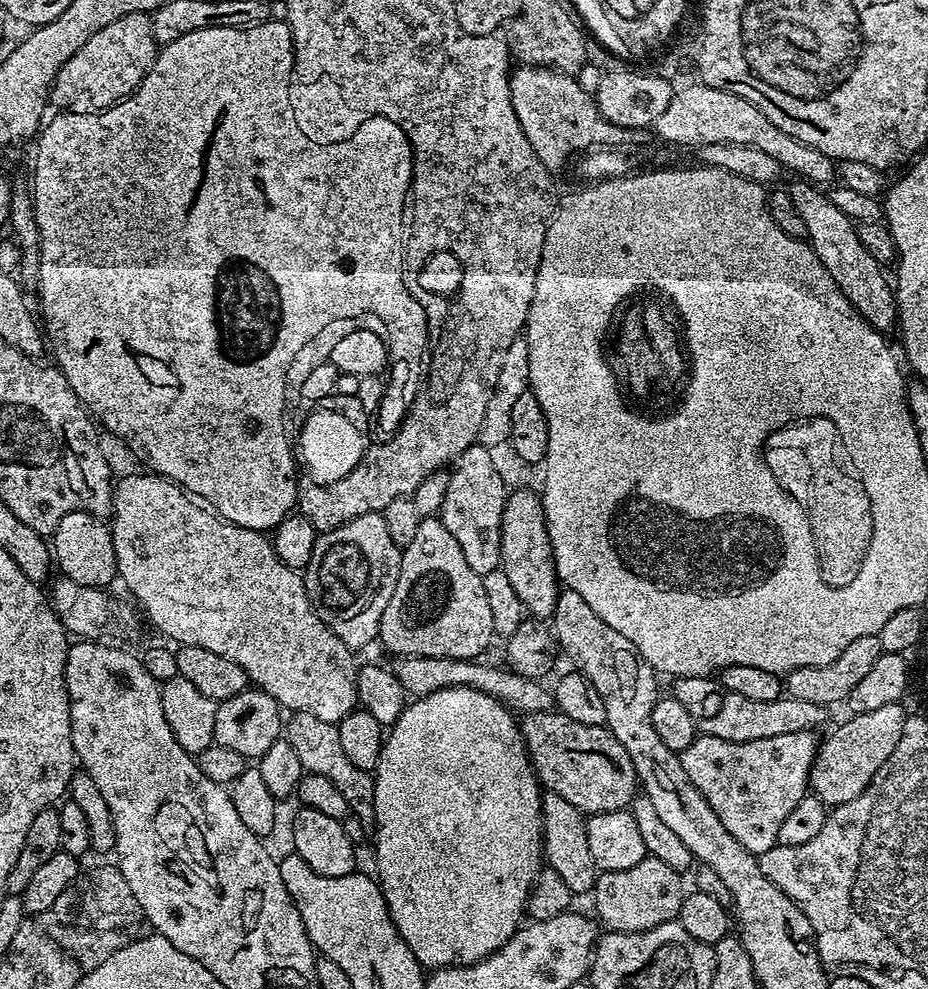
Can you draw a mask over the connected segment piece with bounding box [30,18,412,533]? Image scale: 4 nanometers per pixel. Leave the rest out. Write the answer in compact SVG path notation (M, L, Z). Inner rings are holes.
M273 18L273 19L270 19L270 20L267 20L267 21L266 21L266 23L265 23L265 24L259 24L259 25L258 25L258 26L254 26L254 27L253 27L253 28L207 28L207 29L206 29L206 30L194 30L194 34L186 34L186 35L184 35L184 37L182 37L182 38L178 38L178 42L170 42L170 43L169 43L169 44L165 44L165 45L163 45L163 47L161 47L161 48L160 48L160 49L159 49L159 51L157 51L157 54L156 54L156 60L155 60L155 61L154 61L154 63L152 63L152 65L151 65L151 66L150 66L150 70L149 70L149 71L148 71L148 73L146 73L146 75L145 75L145 76L144 76L144 77L143 77L143 78L142 78L142 82L141 82L141 83L140 83L140 84L139 84L139 86L137 86L137 88L136 88L136 89L135 89L135 90L134 90L134 91L132 91L132 92L131 92L131 93L130 93L130 95L129 95L129 96L128 96L128 97L126 97L126 99L124 99L124 100L122 100L122 101L120 101L120 103L118 103L118 104L115 104L115 106L113 106L113 107L112 107L112 108L110 108L110 109L107 109L107 110L105 110L105 111L102 111L102 112L93 112L93 113L91 113L91 114L81 114L81 113L79 113L79 112L70 112L70 111L65 111L65 112L64 112L64 113L63 113L63 114L56 114L56 115L60 115L60 116L56 116L56 117L54 117L54 118L53 118L53 120L52 120L52 121L50 121L50 120L51 120L51 119L49 119L49 120L48 120L48 121L47 121L47 123L45 123L45 124L44 124L44 125L43 125L43 127L41 127L41 129L40 129L40 131L39 131L39 133L38 133L38 139L37 139L37 140L36 140L36 141L35 141L35 144L36 144L36 143L37 143L37 144L36 144L36 165L34 165L34 166L33 166L33 168L32 168L32 188L31 188L31 187L30 187L30 195L31 195L31 198L32 198L32 209L33 209L33 210L34 210L34 214L35 214L35 215L36 215L36 221L37 221L37 222L38 222L38 230L39 230L39 231L40 231L40 275L39 275L39 277L38 277L38 283L40 283L40 308L39 308L39 304L38 304L38 312L39 312L39 315L40 315L40 316L41 316L41 317L42 317L42 328L43 328L43 331L44 331L44 332L45 332L45 333L46 333L46 340L47 340L47 343L48 343L48 344L49 344L49 345L50 345L50 352L53 352L53 354L54 354L54 355L56 355L56 360L54 360L54 364L55 364L55 367L57 367L57 368L59 368L59 370L60 370L60 372L61 372L61 374L63 374L63 375L64 375L64 377L65 377L65 378L66 378L66 382L70 382L70 390L74 390L74 394L75 394L75 395L76 395L76 397L77 397L77 398L78 398L78 399L80 399L80 400L81 400L81 402L82 402L82 403L83 403L83 404L84 404L84 406L85 406L85 408L87 408L87 409L88 409L88 411L89 411L89 413L91 413L91 415L92 415L92 416L93 416L93 417L95 417L95 419L96 419L96 420L97 420L97 421L99 421L99 423L100 423L100 424L101 424L101 425L102 425L102 428L103 428L103 429L104 429L104 430L106 430L106 431L112 431L112 432L113 432L113 433L114 433L114 434L116 434L116 435L117 435L117 436L118 436L118 438L120 438L120 439L121 439L121 440L122 440L122 442L123 442L123 443L125 443L125 444L126 444L126 446L128 446L128 447L129 447L129 448L130 448L130 450L131 450L131 451L132 451L132 452L133 452L133 454L134 454L134 456L135 456L135 457L136 457L136 458L140 458L140 457L141 457L141 456L142 456L142 455L144 455L144 460L145 460L145 462L146 462L146 463L148 463L148 464L149 464L149 466L150 466L150 467L152 467L152 468L149 468L149 469L151 469L151 471L152 471L152 472L153 472L153 473L155 473L155 475L157 475L157 476L163 476L163 477L164 477L164 479L165 479L165 480L170 480L170 481L172 481L172 483L174 483L174 484L179 484L179 485L180 485L180 487L181 487L181 488L183 488L183 489L184 489L184 491L185 491L185 492L187 492L187 493L189 493L189 494L191 494L191 495L193 495L193 496L195 496L195 497L197 497L197 498L199 498L199 499L200 499L200 500L201 500L201 501L203 501L203 503L205 503L205 504L207 504L207 505L209 505L209 506L211 506L211 507L213 507L213 508L215 508L215 509L216 509L216 511L217 511L217 512L219 512L219 513L220 513L220 515L221 515L221 516L224 516L224 517L225 517L225 518L226 518L226 519L227 519L227 520L229 520L229 521L230 521L230 522L234 522L234 523L235 523L235 524L237 524L237 525L238 525L238 526L242 526L242 527L243 527L243 528L249 528L249 529L250 529L250 530L254 530L254 531L255 531L255 532L263 532L263 533L267 533L267 532L268 532L268 531L269 531L269 530L274 530L274 529L275 529L275 528L276 528L276 527L278 527L278 526L279 526L279 524L281 524L281 523L282 523L282 521L283 521L283 520L285 520L285 518L286 518L286 517L288 517L288 516L289 516L289 514L290 514L290 513L291 513L291 512L292 512L292 511L293 511L293 509L295 509L295 508L296 508L296 507L297 507L297 504L298 504L298 483L297 483L297 484L296 484L296 470L298 470L298 460L288 460L288 456L289 456L289 454L290 454L290 453L292 453L292 452L293 452L293 451L294 451L294 448L284 448L284 436L280 436L280 395L282 395L282 382L283 382L283 380L284 380L284 368L288 368L288 360L292 360L292 352L296 352L296 348L304 348L304 347L302 347L302 346L301 346L301 344L296 344L296 340L292 340L292 264L340 264L340 260L348 260L348 256L352 256L352 260L356 260L356 256L404 256L404 246L405 246L405 243L406 243L406 240L405 240L405 237L403 237L403 238L402 238L402 237L400 237L400 207L402 207L402 206L403 206L403 204L404 204L404 207L405 207L405 205L407 205L407 204L408 204L408 203L409 203L409 200L410 200L410 189L411 189L411 187L412 187L412 147L411 147L411 146L410 146L410 142L409 142L409 141L408 141L408 139L407 139L407 138L406 138L406 134L405 134L405 133L402 133L402 132L401 132L401 131L399 131L399 130L398 130L398 126L394 126L394 122L391 122L391 123L387 123L387 122L385 122L385 121L384 121L384 120L372 120L372 123L369 123L369 124L365 124L365 125L364 125L364 128L362 128L362 129L361 129L361 130L360 130L360 132L359 132L359 133L358 133L358 136L359 136L359 138L360 138L360 140L359 140L359 141L358 141L358 142L354 142L354 143L352 143L352 142L350 142L350 143L349 143L349 144L340 144L340 145L339 145L339 146L333 146L333 147L332 147L332 148L331 148L331 149L330 149L330 150L321 150L321 149L318 149L318 148L315 148L315 146L314 146L314 145L312 145L312 144L308 144L308 142L307 142L307 140L303 140L303 139L302 139L302 137L301 137L301 135L299 135L299 134L298 134L298 133L297 133L297 131L295 131L295 130L294 130L294 125L293 125L293 124L292 124L292 123L291 123L291 122L286 122L286 118L282 118L282 98L283 98L283 93L284 93L284 90L283 90L283 82L284 82L284 81L286 81L286 80L288 80L288 69L289 69L289 58L290 58L290 57L291 57L291 55L293 55L293 54L294 54L294 50L293 50L293 49L292 49L292 35L291 35L291 34L290 34L290 26L289 26L289 25L288 25L288 24L287 24L287 23L286 23L286 22L285 22L285 21L284 21L284 20L283 20L283 19L280 19L280 20L279 20L279 19L280 19L280 18Z

